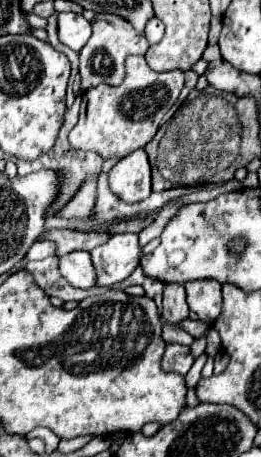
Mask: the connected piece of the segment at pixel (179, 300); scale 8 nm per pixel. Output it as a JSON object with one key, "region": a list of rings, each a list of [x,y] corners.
{"region":[[[165,283],[163,285],[163,321],[179,323],[189,317],[189,307],[185,301],[185,287],[179,283]]]}

